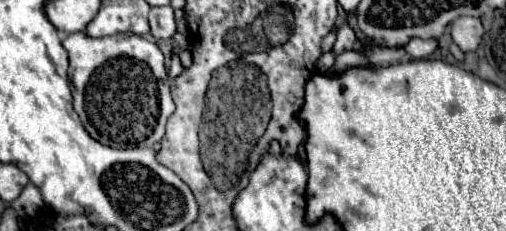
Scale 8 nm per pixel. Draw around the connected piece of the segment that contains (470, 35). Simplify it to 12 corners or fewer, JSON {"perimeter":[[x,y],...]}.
{"perimeter":[[461,16],[451,38],[463,52],[475,52],[483,38],[479,18]]}

